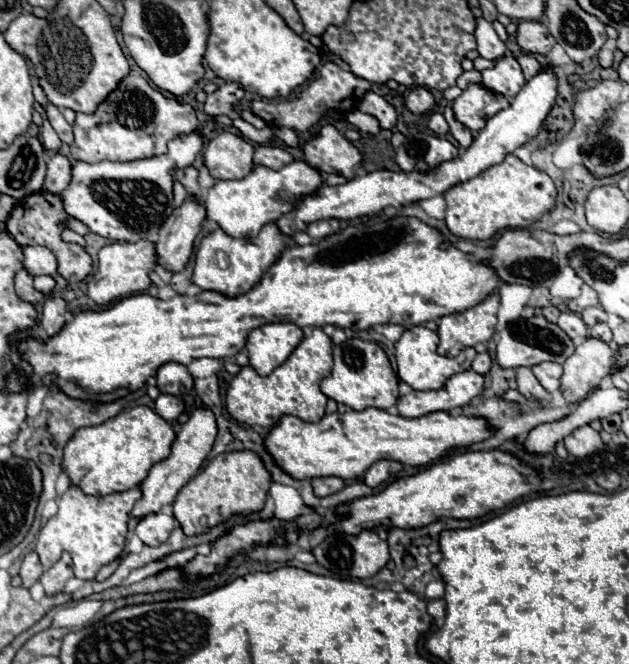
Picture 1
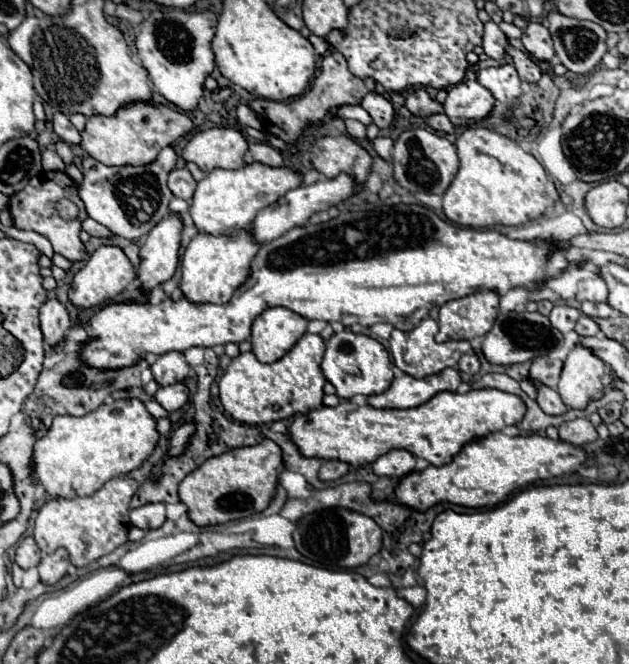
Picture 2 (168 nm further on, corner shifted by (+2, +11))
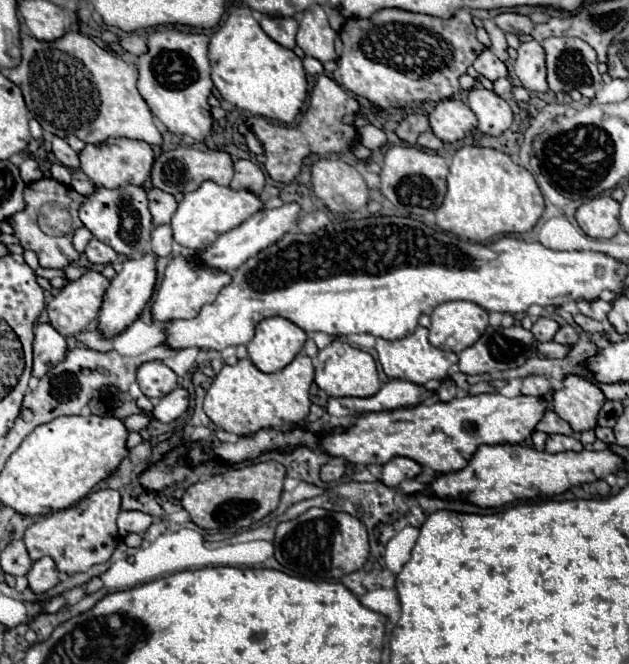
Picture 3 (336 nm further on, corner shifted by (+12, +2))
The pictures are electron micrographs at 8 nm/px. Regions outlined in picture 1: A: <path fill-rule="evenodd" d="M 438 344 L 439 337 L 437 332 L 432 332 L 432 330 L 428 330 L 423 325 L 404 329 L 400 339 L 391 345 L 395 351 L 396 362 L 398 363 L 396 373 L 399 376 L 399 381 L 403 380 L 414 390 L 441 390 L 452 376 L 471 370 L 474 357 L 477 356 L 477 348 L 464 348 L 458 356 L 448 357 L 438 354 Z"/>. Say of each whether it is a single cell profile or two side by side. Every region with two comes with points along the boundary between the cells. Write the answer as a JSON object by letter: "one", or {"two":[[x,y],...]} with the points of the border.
{"A":"one"}

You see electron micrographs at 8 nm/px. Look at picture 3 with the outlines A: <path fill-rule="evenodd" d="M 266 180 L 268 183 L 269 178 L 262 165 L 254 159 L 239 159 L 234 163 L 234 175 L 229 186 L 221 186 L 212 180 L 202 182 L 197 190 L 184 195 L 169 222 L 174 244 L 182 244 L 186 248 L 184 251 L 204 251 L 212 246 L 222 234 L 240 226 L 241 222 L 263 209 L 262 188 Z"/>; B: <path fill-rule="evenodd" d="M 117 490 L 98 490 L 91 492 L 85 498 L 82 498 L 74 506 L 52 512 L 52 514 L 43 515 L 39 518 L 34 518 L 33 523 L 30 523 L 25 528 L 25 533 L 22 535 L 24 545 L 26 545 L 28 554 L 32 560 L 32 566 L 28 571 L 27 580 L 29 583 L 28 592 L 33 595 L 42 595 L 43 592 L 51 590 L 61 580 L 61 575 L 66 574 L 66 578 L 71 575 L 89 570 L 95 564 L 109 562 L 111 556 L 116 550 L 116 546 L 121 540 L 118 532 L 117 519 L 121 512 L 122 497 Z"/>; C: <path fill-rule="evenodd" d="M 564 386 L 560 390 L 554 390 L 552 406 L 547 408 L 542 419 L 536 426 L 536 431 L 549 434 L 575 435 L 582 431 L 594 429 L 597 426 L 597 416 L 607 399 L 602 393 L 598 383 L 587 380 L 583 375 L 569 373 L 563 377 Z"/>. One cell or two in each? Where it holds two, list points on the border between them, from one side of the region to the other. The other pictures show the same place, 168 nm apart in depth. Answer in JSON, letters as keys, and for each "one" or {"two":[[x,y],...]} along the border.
{"A":{"two":[[229,185],[233,188],[251,189],[261,195]]},"B":{"two":[[32,564],[43,555],[47,555],[61,574]]},"C":{"two":[[550,408],[564,420],[576,433]]}}

